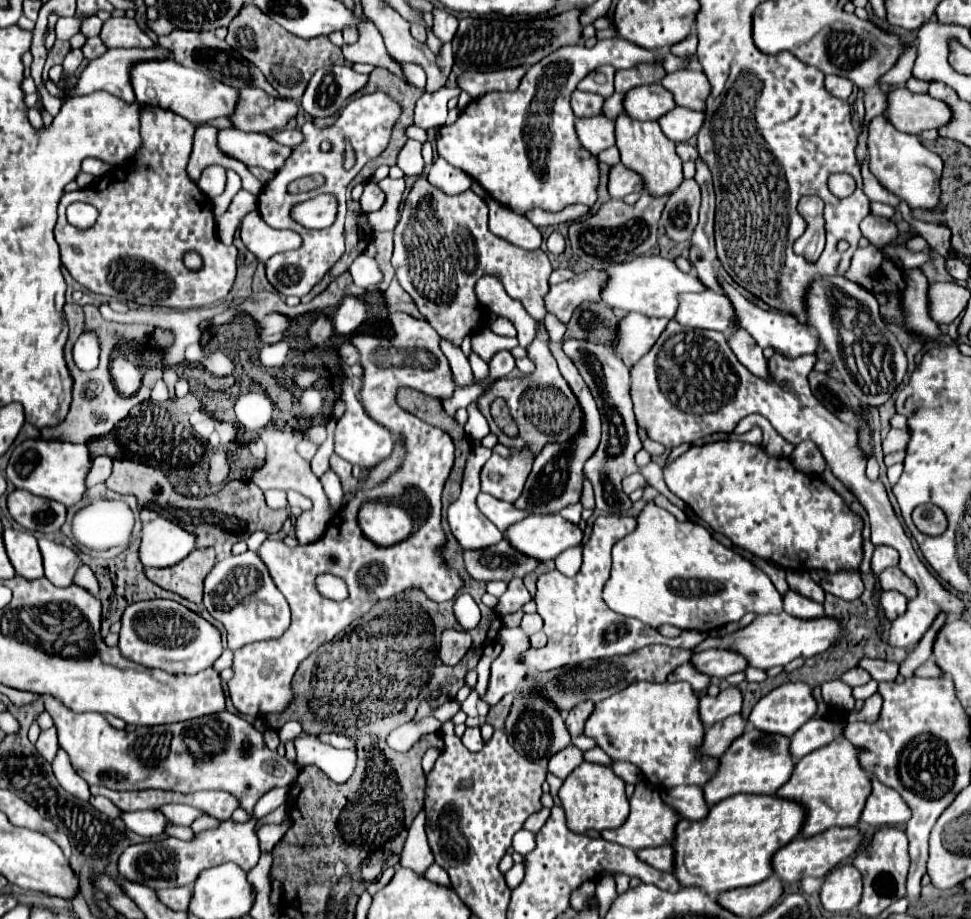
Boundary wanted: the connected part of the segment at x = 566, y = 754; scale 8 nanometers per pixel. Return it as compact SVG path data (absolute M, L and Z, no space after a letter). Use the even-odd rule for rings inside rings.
M569 745L567 749L563 749L561 753L555 753L549 761L549 771L553 775L557 775L559 779L565 779L575 767L579 767L583 763L583 751L575 749L575 745Z

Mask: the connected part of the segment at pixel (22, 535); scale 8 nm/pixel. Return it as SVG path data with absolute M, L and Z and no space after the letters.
M5 529L5 547L17 575L25 579L39 579L43 575L43 559L37 547L37 539L31 533Z

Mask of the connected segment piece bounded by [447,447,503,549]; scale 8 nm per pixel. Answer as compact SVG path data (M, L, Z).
M475 449L471 455L469 455L469 461L465 465L465 475L463 475L463 487L459 499L455 503L451 503L449 507L449 513L447 513L447 519L449 519L449 525L451 525L451 531L453 535L457 537L457 541L465 547L465 549L487 549L489 545L495 545L497 541L503 539L503 533L479 511L477 507L477 495L479 495L479 473L481 473L481 467L485 465L485 461L491 457L491 449Z

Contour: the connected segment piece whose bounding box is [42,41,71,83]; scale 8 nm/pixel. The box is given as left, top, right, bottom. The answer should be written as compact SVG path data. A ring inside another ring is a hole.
M55 41L55 45L51 47L48 51L47 60L44 65L43 70L43 82L45 83L48 80L48 72L53 65L61 65L65 55L71 51L71 45L69 41Z

